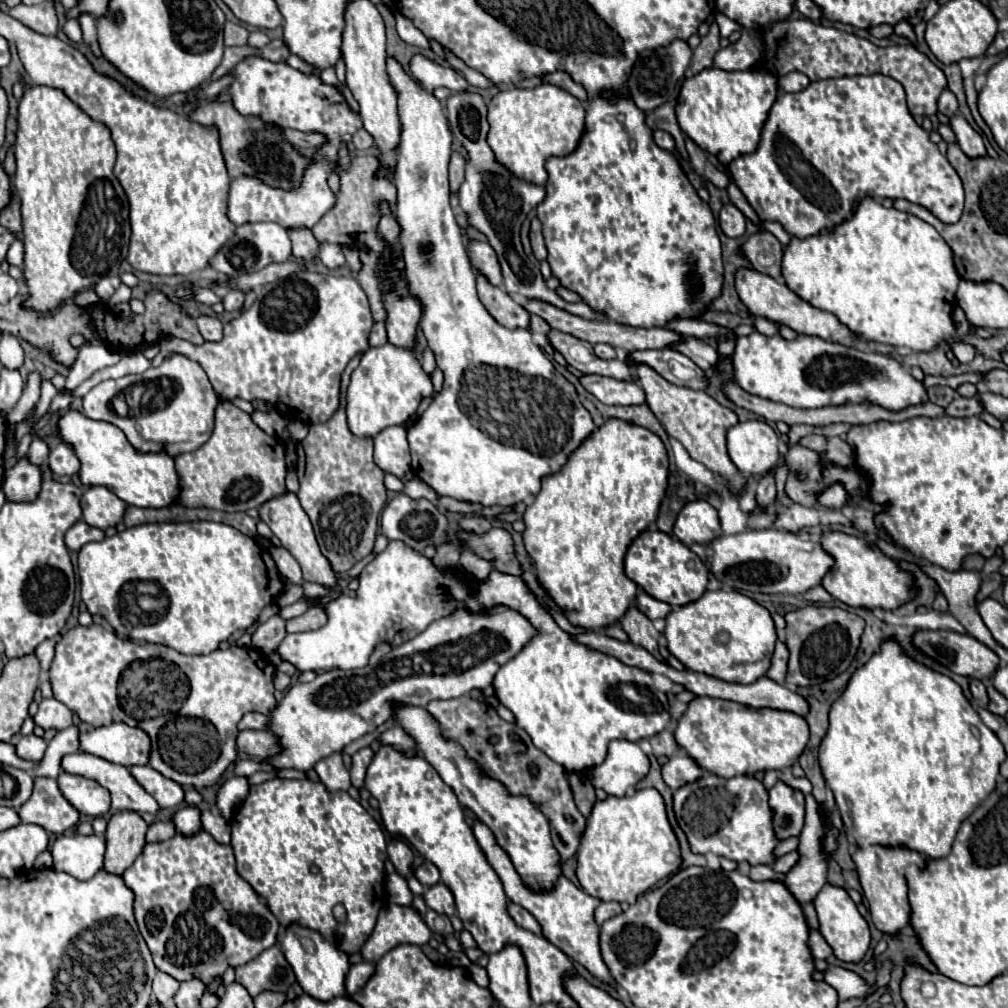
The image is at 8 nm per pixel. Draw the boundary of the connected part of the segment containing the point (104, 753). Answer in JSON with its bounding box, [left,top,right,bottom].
[79,722,151,768]

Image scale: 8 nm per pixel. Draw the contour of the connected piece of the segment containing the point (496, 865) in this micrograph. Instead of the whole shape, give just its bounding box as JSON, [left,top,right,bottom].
[465,810,619,988]

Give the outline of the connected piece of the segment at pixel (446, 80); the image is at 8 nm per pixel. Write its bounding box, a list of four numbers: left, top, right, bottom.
[411,54,469,92]

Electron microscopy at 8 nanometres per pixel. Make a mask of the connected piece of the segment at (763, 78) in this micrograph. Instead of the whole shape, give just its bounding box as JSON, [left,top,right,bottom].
[675,68,777,164]

